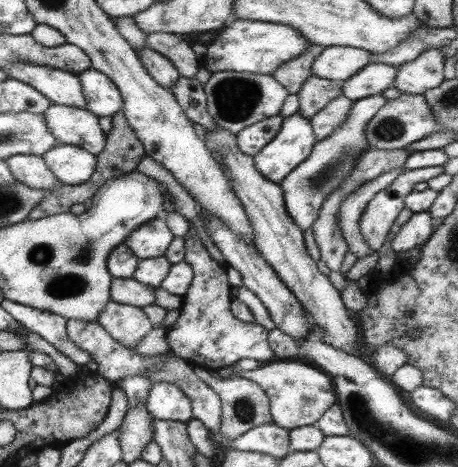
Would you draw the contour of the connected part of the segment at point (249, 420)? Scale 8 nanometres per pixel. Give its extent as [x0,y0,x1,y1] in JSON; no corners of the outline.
[203,374,271,440]

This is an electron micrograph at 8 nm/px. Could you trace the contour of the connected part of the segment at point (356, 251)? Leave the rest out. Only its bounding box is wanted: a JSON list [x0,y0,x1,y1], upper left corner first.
[335,165,405,258]

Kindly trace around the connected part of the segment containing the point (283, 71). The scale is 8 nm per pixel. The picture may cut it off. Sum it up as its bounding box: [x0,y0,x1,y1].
[271,43,323,94]

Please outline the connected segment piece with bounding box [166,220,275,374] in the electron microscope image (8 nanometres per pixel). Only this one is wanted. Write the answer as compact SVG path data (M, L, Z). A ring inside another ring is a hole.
M189 220L189 232L183 238L185 242L185 254L183 261L185 261L192 268L192 279L187 292L184 292L181 297L181 304L179 307L179 316L177 320L169 327L166 332L166 341L169 351L179 355L181 359L185 359L187 363L191 363L196 371L204 374L207 370L215 370L227 365L243 360L255 360L261 364L272 362L275 360L273 351L269 348L269 341L267 341L268 330L257 324L245 324L245 322L237 319L231 314L229 290L230 285L227 283L225 274L225 265L217 263L211 259L207 250L199 240L193 224Z

